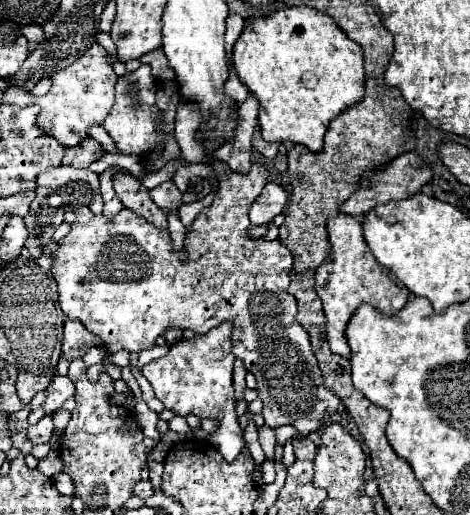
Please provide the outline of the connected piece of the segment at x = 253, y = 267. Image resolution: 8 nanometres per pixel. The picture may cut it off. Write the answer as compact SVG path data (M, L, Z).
M220 160L210 166L219 180L218 195L212 205L204 207L196 215L190 231L186 233L186 263L180 263L180 255L184 251L172 253L170 233L158 231L152 223L146 223L146 219L134 215L132 211L122 209L114 219L106 219L102 215L94 215L88 207L80 207L76 211L72 231L58 241L58 251L50 253L54 255L52 277L58 285L60 309L66 317L82 321L90 333L98 335L106 343L108 353L116 353L120 349L130 353L152 349L156 337L164 335L168 327L206 333L224 321L232 323L236 335L236 339L232 339L232 351L244 361L246 369L258 381L258 395L264 405L262 415L266 425L272 429L292 425L306 437L308 433L322 429L324 419L338 411L340 399L324 387L320 367L310 347L310 337L296 323L296 299L288 293L294 261L290 249L278 239L252 239L246 231L250 225L248 209L266 185L268 171L260 163L254 163L246 175L230 171L229 166Z

